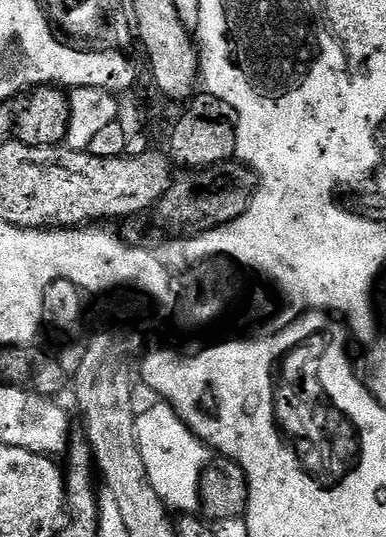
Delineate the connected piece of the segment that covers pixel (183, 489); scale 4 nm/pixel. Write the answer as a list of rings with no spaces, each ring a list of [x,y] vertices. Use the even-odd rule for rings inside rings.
[[[155,403],[159,404],[145,411],[142,409],[136,415],[136,437],[147,476],[168,509],[179,514],[196,513],[200,509],[200,476],[210,463],[211,450],[197,439],[170,404]]]

